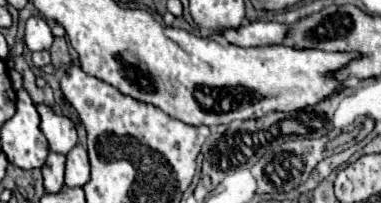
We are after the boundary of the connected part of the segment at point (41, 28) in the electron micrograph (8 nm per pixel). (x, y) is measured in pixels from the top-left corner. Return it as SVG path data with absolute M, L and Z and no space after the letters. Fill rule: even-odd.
M31 16L25 26L25 44L31 52L35 50L49 50L53 44L53 34L51 28L43 18Z

